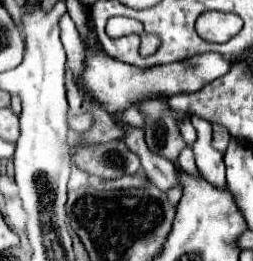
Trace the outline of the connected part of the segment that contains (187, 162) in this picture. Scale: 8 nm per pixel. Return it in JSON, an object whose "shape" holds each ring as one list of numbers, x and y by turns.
{"shape":[[185,147,185,149,181,151,181,155,179,155,177,161,179,161,179,165,181,165,185,171,197,175,197,167,195,167,195,161,193,161,193,151,191,151,191,147]]}

